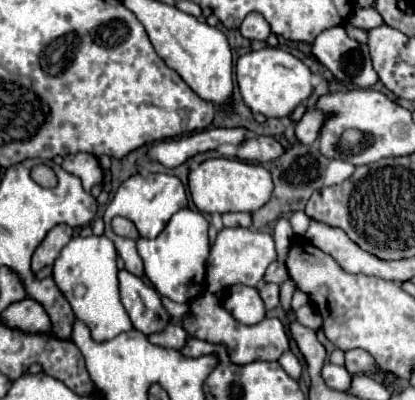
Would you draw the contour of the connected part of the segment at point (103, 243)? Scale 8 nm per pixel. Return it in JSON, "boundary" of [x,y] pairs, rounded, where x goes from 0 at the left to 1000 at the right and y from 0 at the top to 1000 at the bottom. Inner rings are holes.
{"boundary":[[[178,593],[145,633],[130,658],[130,703],[154,728],[154,743],[173,763],[178,788],[222,823],[222,848],[260,853],[280,838],[313,828],[318,808],[299,778],[284,738],[284,668],[280,668],[280,618],[260,593]],[[198,708],[207,718],[202,743],[178,743],[178,713]]]}

